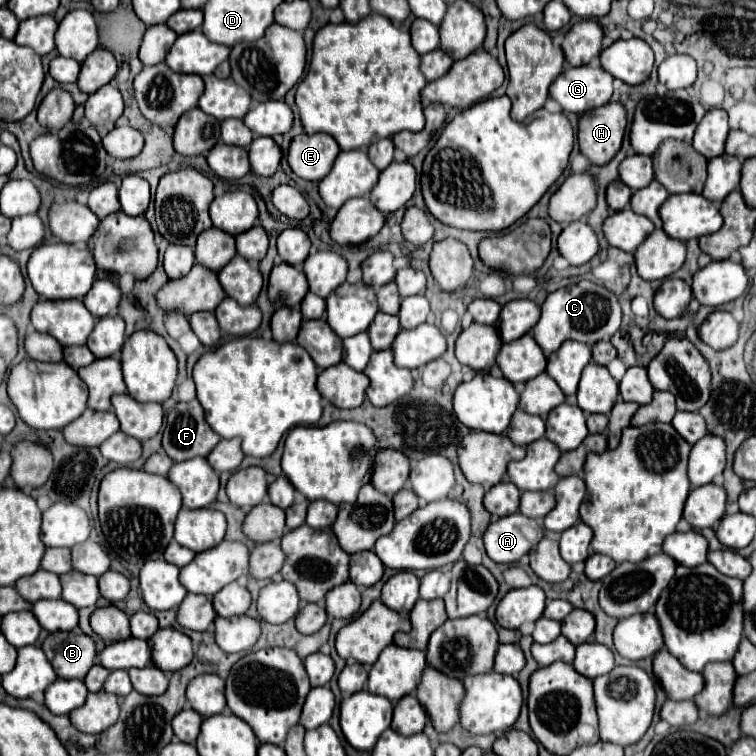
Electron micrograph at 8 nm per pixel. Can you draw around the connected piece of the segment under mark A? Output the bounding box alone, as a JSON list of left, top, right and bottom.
[484,513,544,563]

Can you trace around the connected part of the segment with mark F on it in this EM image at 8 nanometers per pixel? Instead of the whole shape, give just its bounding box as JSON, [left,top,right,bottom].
[162,403,220,461]

